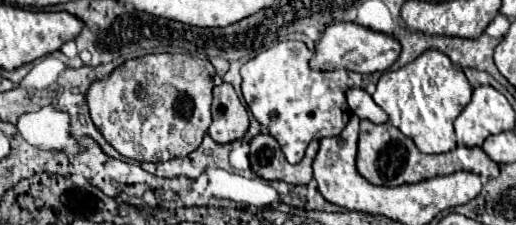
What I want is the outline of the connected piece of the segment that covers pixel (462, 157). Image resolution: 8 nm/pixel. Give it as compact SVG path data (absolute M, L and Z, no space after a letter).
M370 120L360 122L360 140L358 140L358 172L372 184L378 186L402 186L410 182L420 182L434 178L436 174L452 174L456 170L468 170L474 174L480 174L482 178L490 178L498 174L498 164L492 162L482 148L464 148L458 146L452 152L446 154L422 154L416 144L404 136L398 128L394 128L390 122L386 124L374 124Z

